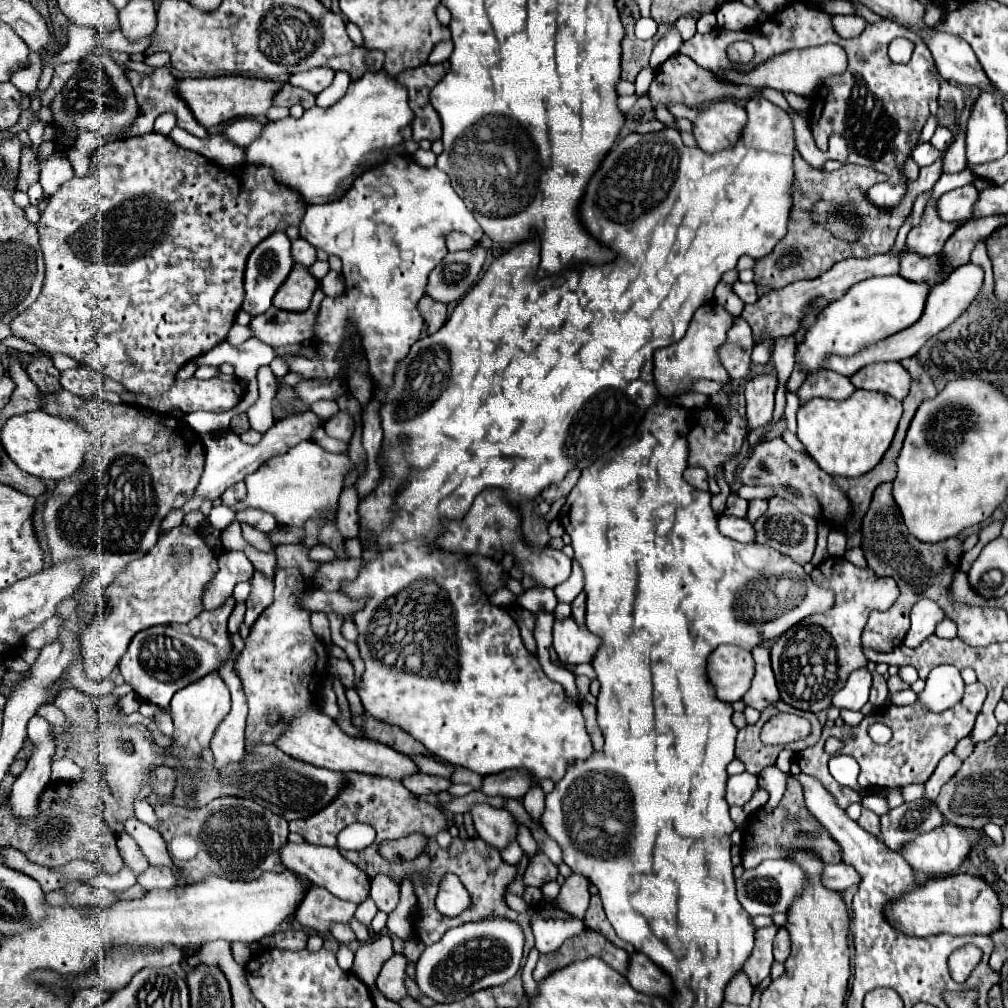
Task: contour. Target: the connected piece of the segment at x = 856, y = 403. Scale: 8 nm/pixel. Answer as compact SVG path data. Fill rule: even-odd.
M856 390L848 400L814 398L798 410L798 438L826 474L858 478L882 460L900 416L902 402L884 392Z

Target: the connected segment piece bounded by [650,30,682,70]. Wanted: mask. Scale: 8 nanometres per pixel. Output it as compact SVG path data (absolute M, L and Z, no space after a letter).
M670 30L670 32L656 44L656 48L654 48L652 56L650 56L650 66L656 70L662 62L666 62L670 56L674 56L674 54L678 52L680 44L682 44L680 34L678 34L676 30Z

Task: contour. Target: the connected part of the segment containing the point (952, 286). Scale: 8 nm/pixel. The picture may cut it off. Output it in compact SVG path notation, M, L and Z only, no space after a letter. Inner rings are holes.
M964 264L964 266L956 268L942 284L938 284L930 290L924 314L916 324L912 324L910 328L906 328L898 334L888 336L888 340L880 340L880 344L872 344L872 348L864 348L864 352L858 352L856 356L828 356L828 370L834 370L844 376L852 376L854 372L858 372L860 368L864 368L872 362L892 362L892 360L904 360L904 358L914 356L926 340L930 340L940 330L950 326L970 306L970 302L976 298L976 292L980 290L982 278L984 278L984 272L980 266Z

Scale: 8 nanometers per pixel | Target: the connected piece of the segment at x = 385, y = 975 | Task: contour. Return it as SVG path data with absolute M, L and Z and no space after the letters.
M394 954L390 960L384 962L384 966L378 974L376 986L388 1000L396 1002L406 996L406 988L404 988L406 966L408 966L408 960L402 954Z

